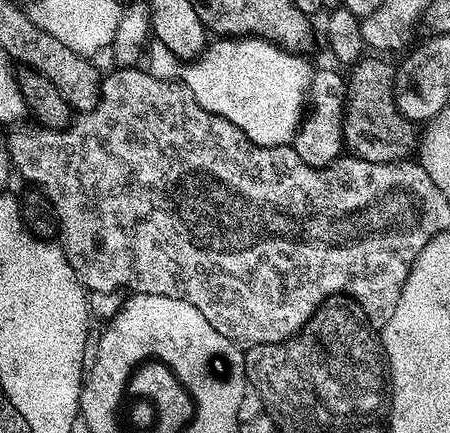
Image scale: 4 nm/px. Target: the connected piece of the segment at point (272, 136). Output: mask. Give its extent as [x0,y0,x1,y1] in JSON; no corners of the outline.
[146,38,313,148]

